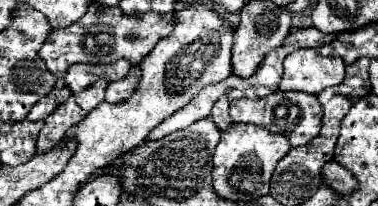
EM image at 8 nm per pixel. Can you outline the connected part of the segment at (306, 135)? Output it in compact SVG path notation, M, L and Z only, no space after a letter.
M277 90L271 96L257 98L257 100L231 100L231 120L241 124L265 126L273 134L283 134L291 142L291 146L303 146L303 144L309 144L319 134L323 108L317 96Z

